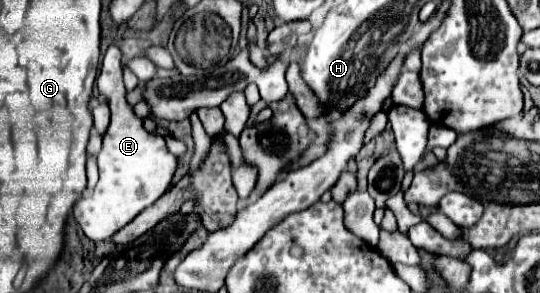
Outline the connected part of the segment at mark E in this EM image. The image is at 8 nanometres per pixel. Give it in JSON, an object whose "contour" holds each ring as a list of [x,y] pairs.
{"contour":[[[111,45],[103,57],[97,77],[97,89],[107,95],[111,107],[111,123],[103,137],[103,149],[97,155],[99,181],[91,195],[79,199],[73,207],[73,217],[91,241],[105,241],[129,221],[133,221],[143,209],[153,205],[171,185],[177,169],[177,157],[169,153],[165,137],[145,131],[143,119],[135,117],[131,105],[125,101],[121,51]]]}

